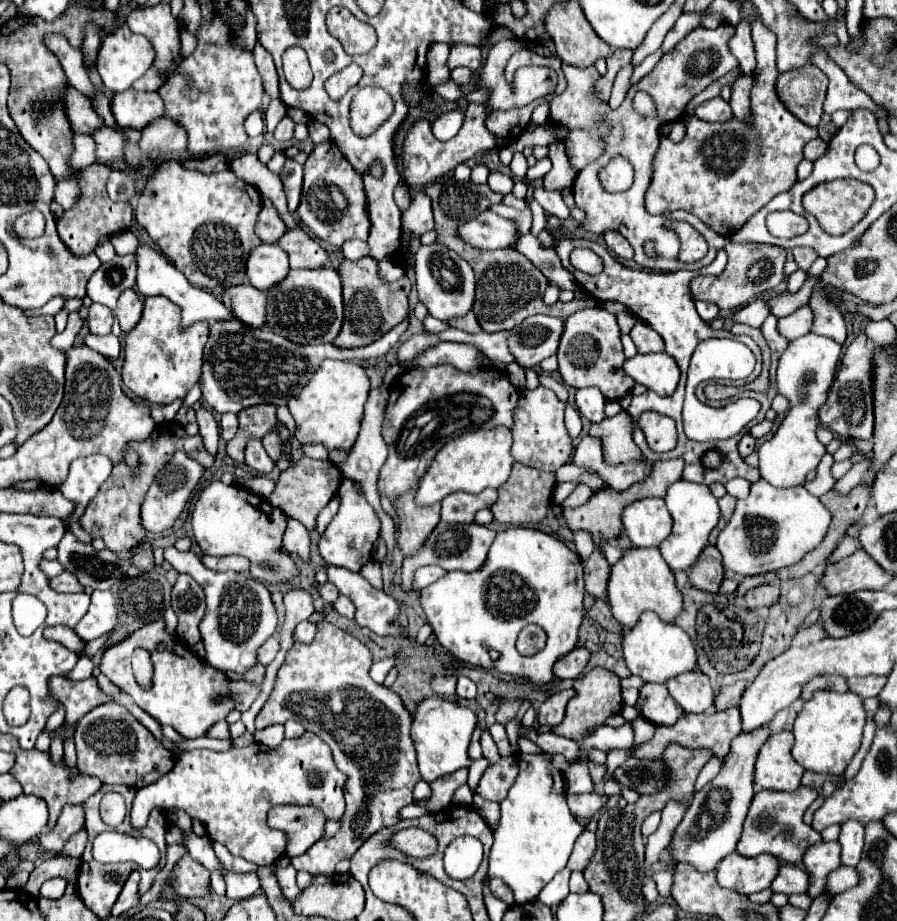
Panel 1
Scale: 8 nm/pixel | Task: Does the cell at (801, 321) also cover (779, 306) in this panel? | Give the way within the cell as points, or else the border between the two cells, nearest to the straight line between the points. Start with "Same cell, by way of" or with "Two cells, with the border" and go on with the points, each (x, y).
Two cells, with the border (779, 319), (784, 318), (789, 314), (792, 314), (793, 312), (795, 312), (795, 310), (797, 310), (797, 308), (800, 308), (801, 306), (808, 304)

